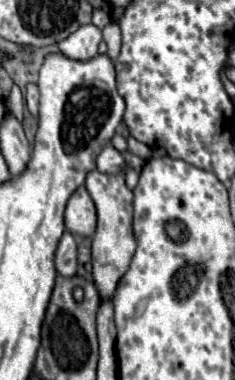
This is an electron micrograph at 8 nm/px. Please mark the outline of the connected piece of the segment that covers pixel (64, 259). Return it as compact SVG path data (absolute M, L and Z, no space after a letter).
M65 232L55 252L55 268L58 274L71 278L77 272L77 242L75 238Z

